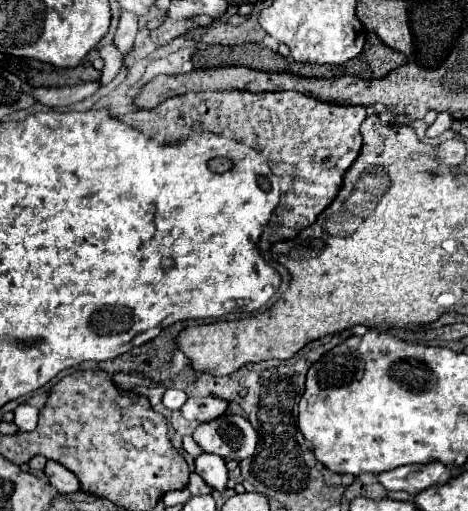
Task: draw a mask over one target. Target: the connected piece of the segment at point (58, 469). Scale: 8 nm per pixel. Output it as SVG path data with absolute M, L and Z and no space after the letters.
M47 460L47 466L45 466L45 476L49 480L49 484L59 492L59 494L75 494L79 492L79 480L77 476L63 468L61 464L55 464L53 460Z

